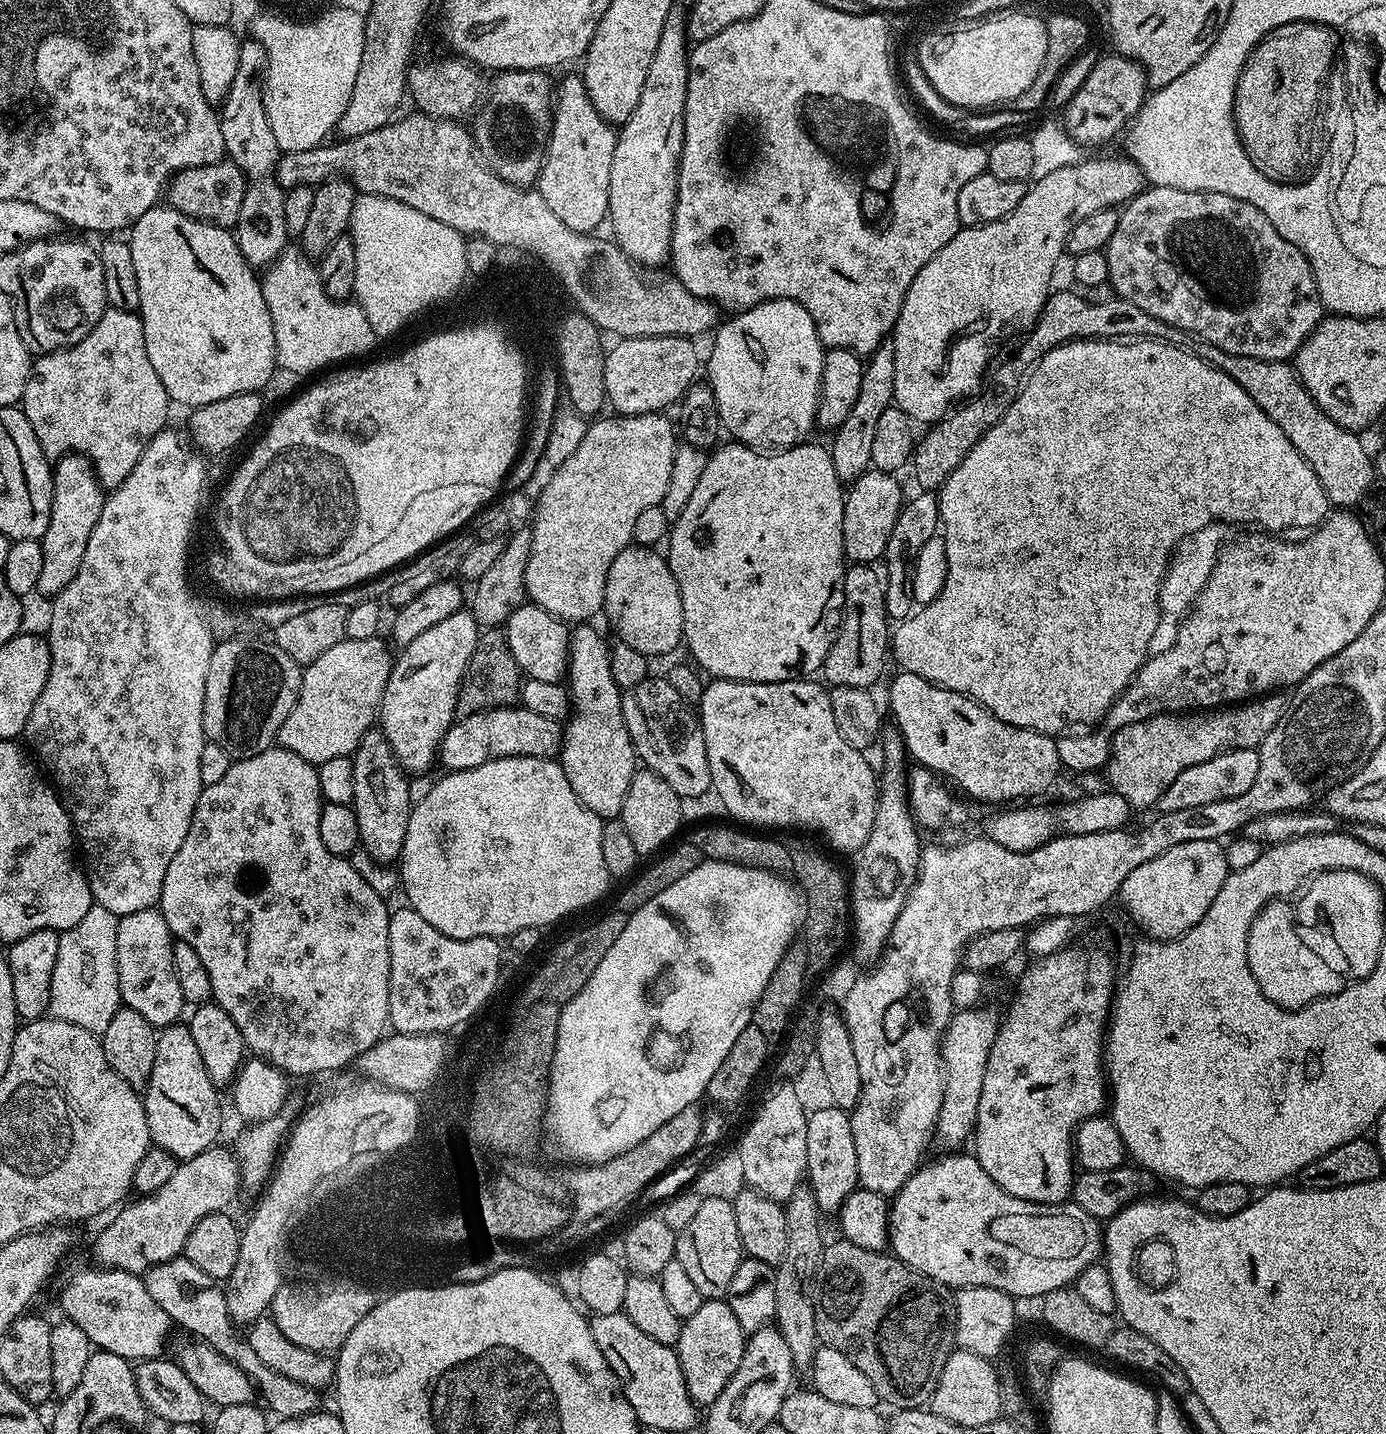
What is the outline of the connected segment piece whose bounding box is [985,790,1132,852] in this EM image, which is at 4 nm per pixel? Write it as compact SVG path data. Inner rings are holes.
M1111 790L1103 791L1054 806L1014 806L1011 807L1014 808L1012 810L1001 809L1002 812L987 820L985 835L987 839L998 842L1008 850L1029 852L1059 835L1080 836L1124 828L1132 815L1132 809L1121 795Z

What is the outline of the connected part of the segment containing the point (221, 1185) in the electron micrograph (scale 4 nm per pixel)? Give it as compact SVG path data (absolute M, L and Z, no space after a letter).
M220 1147L207 1148L202 1154L177 1163L174 1175L162 1190L141 1195L133 1204L125 1203L97 1234L95 1263L143 1274L162 1262L177 1259L183 1253L186 1238L190 1238L190 1230L194 1230L206 1214L225 1211L236 1191L241 1191L240 1161L231 1147Z

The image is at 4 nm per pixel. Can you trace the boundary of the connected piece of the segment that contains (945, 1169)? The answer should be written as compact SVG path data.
M946 1154L942 1160L925 1163L917 1167L916 1171L909 1176L907 1182L902 1186L902 1190L897 1192L890 1200L890 1211L888 1214L888 1235L890 1237L890 1252L896 1259L901 1260L906 1266L910 1266L915 1272L922 1272L932 1280L937 1280L939 1284L947 1284L949 1289L959 1290L962 1288L973 1288L974 1286L990 1286L994 1290L1002 1290L1007 1296L1021 1298L1020 1296L1036 1296L1043 1298L1047 1292L1053 1292L1059 1288L1069 1287L1086 1266L1097 1263L1102 1252L1102 1224L1086 1210L1082 1210L1078 1205L1065 1202L1063 1204L1035 1204L1022 1198L1014 1198L1014 1194L1006 1194L986 1170L977 1162L975 1155L956 1156L960 1154Z

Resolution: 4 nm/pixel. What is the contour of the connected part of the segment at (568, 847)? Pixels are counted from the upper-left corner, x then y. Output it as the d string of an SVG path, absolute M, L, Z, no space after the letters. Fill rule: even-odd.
M507 756L506 758L498 758L486 762L482 766L474 766L470 770L458 770L457 772L448 772L444 777L425 794L424 797L417 799L412 805L412 813L410 814L410 826L406 826L406 842L402 846L402 854L398 861L398 877L399 887L403 890L407 907L412 908L418 914L422 914L422 918L426 918L426 922L430 922L430 926L434 926L434 930L442 930L442 934L446 934L450 938L458 938L465 940L466 938L482 938L483 936L491 936L493 938L507 938L518 930L526 930L527 928L547 929L547 924L563 921L566 914L570 914L576 905L589 903L589 900L603 901L604 891L608 888L610 877L606 870L606 858L602 858L602 830L604 829L604 821L600 819L600 815L594 810L590 810L580 799L574 794L574 790L570 790L570 782L566 782L566 774L560 769L559 763L555 759L545 758L542 756Z

